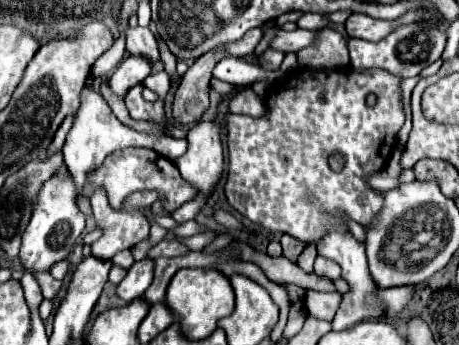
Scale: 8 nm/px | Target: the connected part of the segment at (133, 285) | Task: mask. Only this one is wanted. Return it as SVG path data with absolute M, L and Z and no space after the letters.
M152 259L136 261L128 269L128 275L122 279L122 283L118 285L118 295L124 301L130 303L130 301L134 301L134 299L144 295L144 291L152 283L152 279L154 279L154 261Z

